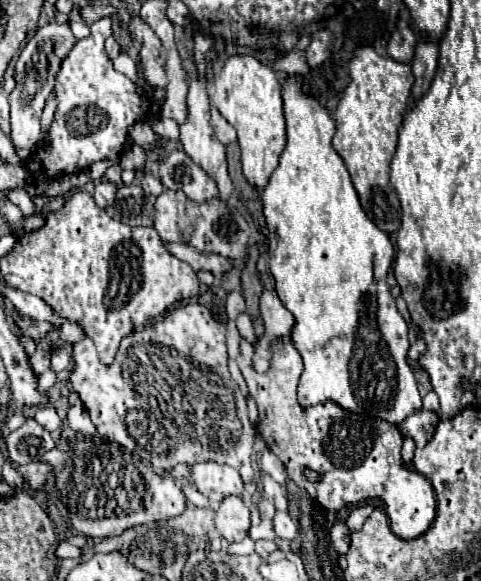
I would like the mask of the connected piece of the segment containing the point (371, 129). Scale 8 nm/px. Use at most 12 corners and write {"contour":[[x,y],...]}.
{"contour":[[360,47],[332,145],[366,215],[402,225],[390,185],[414,75]]}

